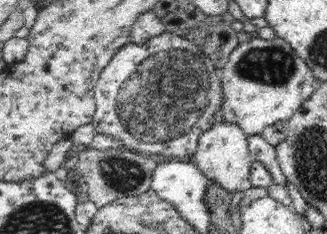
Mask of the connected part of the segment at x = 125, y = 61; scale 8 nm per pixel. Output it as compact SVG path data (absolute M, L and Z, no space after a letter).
M160 33L147 42L134 44L129 42L115 53L111 62L103 69L94 90L96 111L92 122L96 134L118 139L131 151L163 157L178 157L196 152L198 139L203 131L218 123L215 113L222 107L224 94L220 73L213 67L209 57L200 46L195 46L183 37Z

